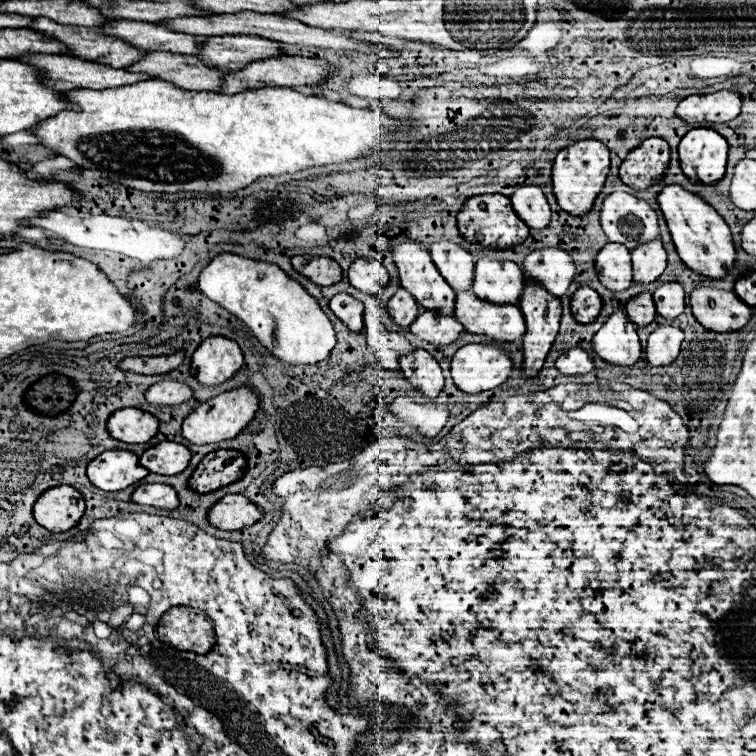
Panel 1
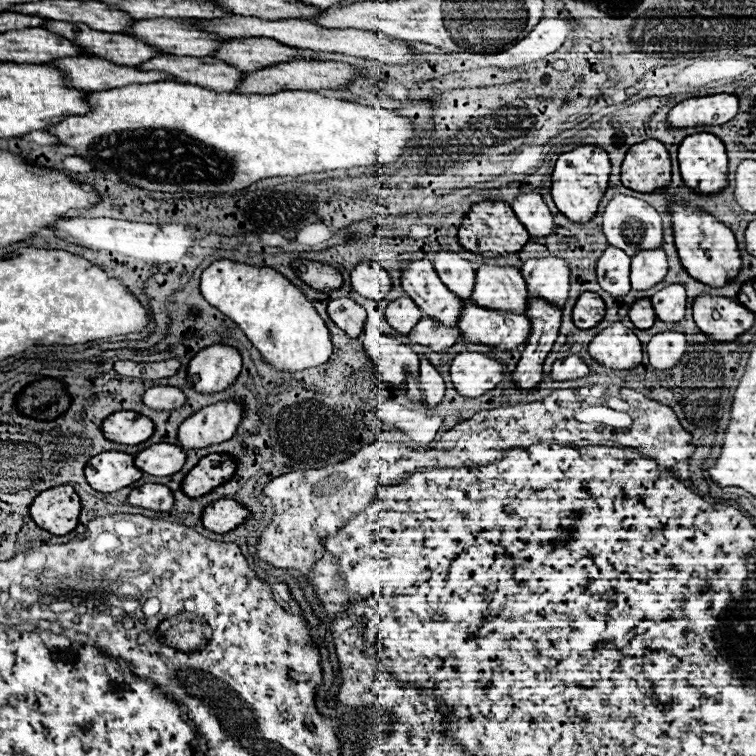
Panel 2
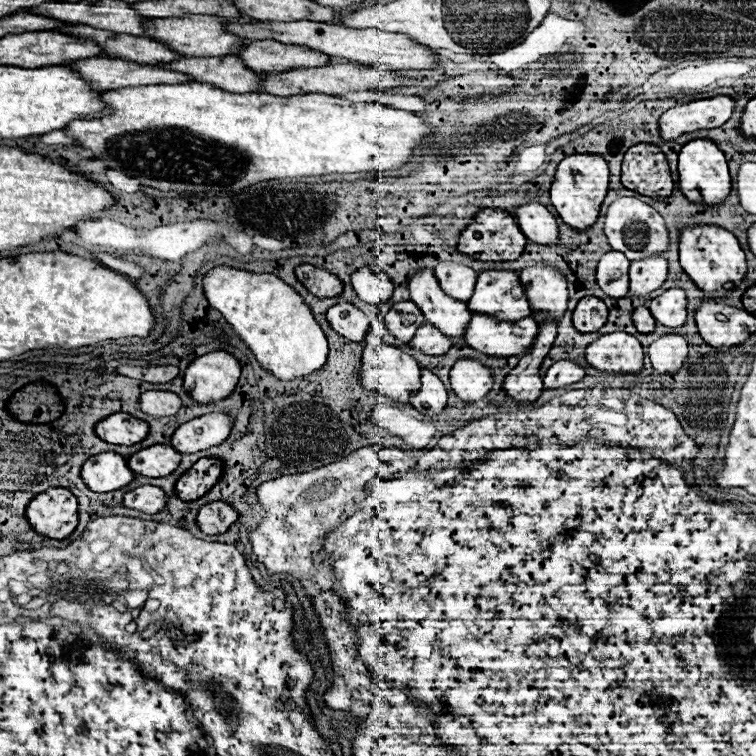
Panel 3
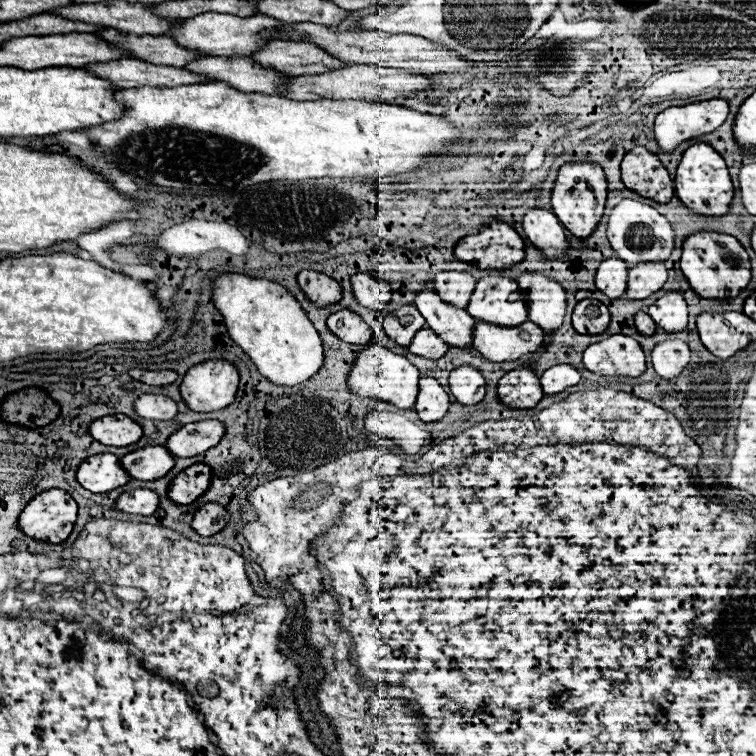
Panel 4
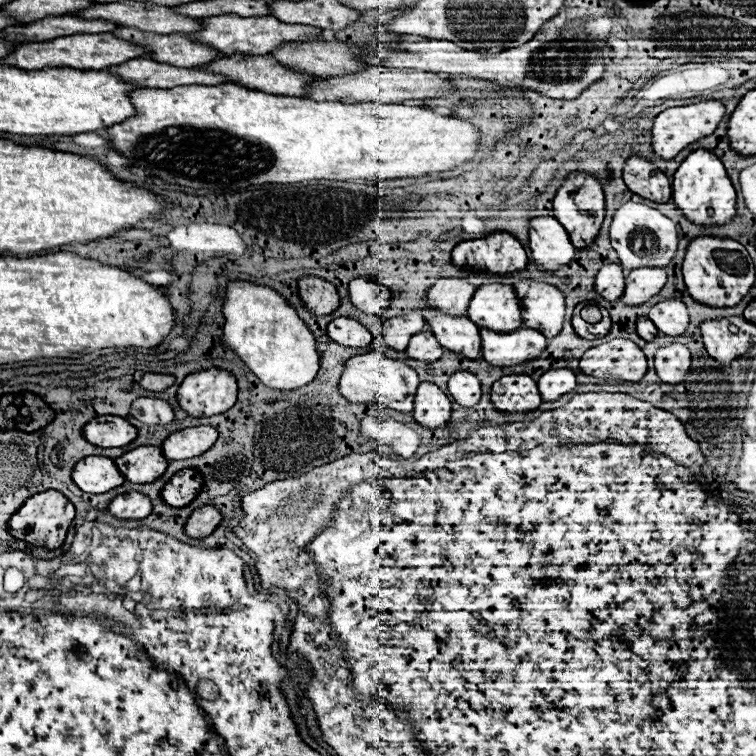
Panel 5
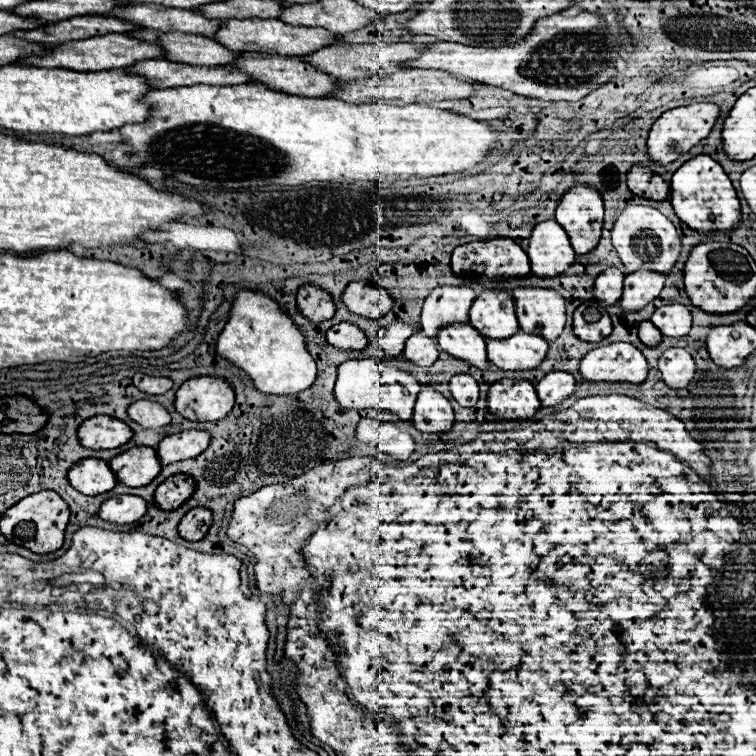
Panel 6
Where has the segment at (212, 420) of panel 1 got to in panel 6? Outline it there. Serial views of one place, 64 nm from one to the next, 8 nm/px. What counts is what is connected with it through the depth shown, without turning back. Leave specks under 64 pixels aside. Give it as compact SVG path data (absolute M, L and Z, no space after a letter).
M186 430L180 434L170 434L158 444L160 462L172 464L188 458L200 456L210 446L210 434L206 430Z

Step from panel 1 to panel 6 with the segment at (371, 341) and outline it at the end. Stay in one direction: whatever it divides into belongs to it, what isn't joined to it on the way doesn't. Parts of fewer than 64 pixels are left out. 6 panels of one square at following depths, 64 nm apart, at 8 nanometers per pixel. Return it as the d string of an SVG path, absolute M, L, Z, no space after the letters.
M358 358L340 364L334 394L344 408L352 408L352 410L376 408L384 412L394 412L400 416L400 420L410 420L418 390L420 390L420 382L410 372L398 370L388 362L376 362L374 358Z

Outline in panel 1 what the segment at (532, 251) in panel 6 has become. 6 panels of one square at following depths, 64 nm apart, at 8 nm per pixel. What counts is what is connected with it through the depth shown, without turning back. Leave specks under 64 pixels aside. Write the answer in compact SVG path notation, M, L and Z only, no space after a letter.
M520 186L512 196L512 208L528 224L528 228L546 228L550 222L550 206L542 186Z

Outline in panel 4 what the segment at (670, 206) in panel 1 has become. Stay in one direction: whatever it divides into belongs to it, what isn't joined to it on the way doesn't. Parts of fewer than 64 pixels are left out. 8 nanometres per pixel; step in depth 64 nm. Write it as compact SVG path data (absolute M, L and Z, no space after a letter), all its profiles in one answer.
M696 232L690 234L682 244L680 268L688 278L692 290L702 298L714 300L732 300L740 290L750 282L750 260L742 244L730 236L720 232Z

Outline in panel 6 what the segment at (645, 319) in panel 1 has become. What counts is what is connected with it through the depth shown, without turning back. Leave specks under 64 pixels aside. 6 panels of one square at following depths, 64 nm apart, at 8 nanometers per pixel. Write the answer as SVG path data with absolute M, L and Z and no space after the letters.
M650 320L640 322L640 326L638 326L638 336L640 336L640 340L642 340L646 346L656 346L656 344L662 340L660 330L658 330Z

